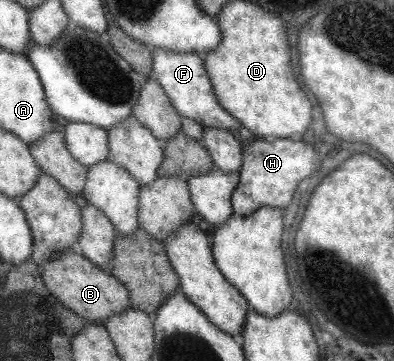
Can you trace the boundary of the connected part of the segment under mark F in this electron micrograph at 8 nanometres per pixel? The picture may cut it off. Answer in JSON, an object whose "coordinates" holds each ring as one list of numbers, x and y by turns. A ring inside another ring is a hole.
{"coordinates":[[150,49,150,52,153,55,153,78,161,84,178,115,192,119,202,127,215,127,228,131,242,129,238,121,218,103,209,73,205,69,205,61,201,56,166,49]]}

